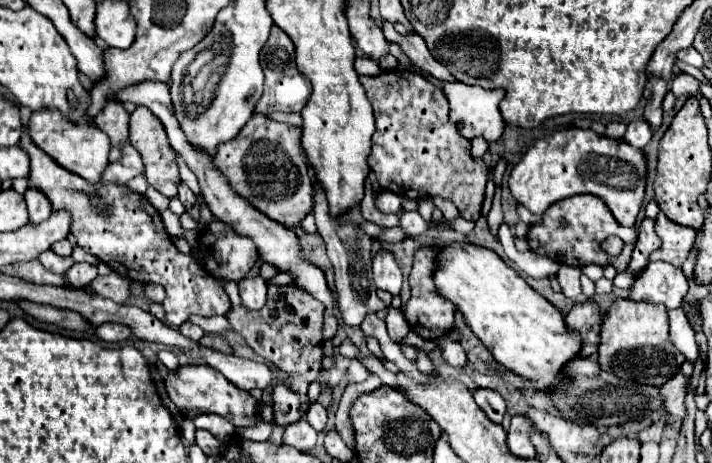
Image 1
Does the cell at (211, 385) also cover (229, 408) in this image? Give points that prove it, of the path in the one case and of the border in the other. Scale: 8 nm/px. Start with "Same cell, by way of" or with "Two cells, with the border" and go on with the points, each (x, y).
Same cell, by way of (220, 399)

